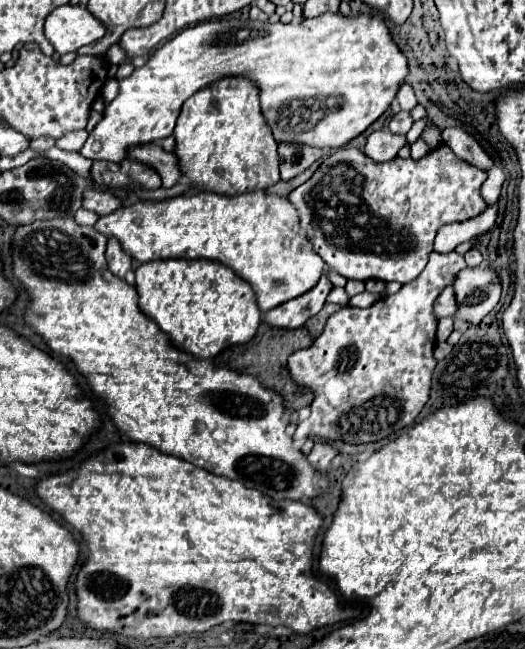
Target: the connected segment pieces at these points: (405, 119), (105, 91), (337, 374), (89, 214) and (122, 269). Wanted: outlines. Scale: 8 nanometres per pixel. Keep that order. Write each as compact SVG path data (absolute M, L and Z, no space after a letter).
M400 111L400 113L396 113L396 115L390 119L388 129L390 129L392 133L408 133L410 127L412 127L412 123L414 123L414 119L410 117L410 113Z
M116 78L108 79L101 91L105 105L109 104L116 97L118 91L118 80Z
M456 251L452 253L432 253L424 271L410 283L406 283L398 293L382 297L368 309L344 307L334 313L324 333L314 341L312 347L294 351L288 357L288 371L292 379L300 385L306 385L314 393L312 413L306 421L300 421L294 441L304 441L308 437L320 437L326 441L344 441L344 443L370 443L380 441L416 421L422 407L430 397L430 379L436 367L434 345L436 345L436 327L438 319L432 311L440 291L454 283L458 271L466 267L466 261Z
M80 209L76 215L74 215L74 219L76 219L76 223L78 225L94 225L100 217L98 215L94 215L94 211L88 211L88 209Z
M108 239L106 261L108 261L108 269L118 277L124 277L132 265L132 259L122 251L122 247L116 239Z

